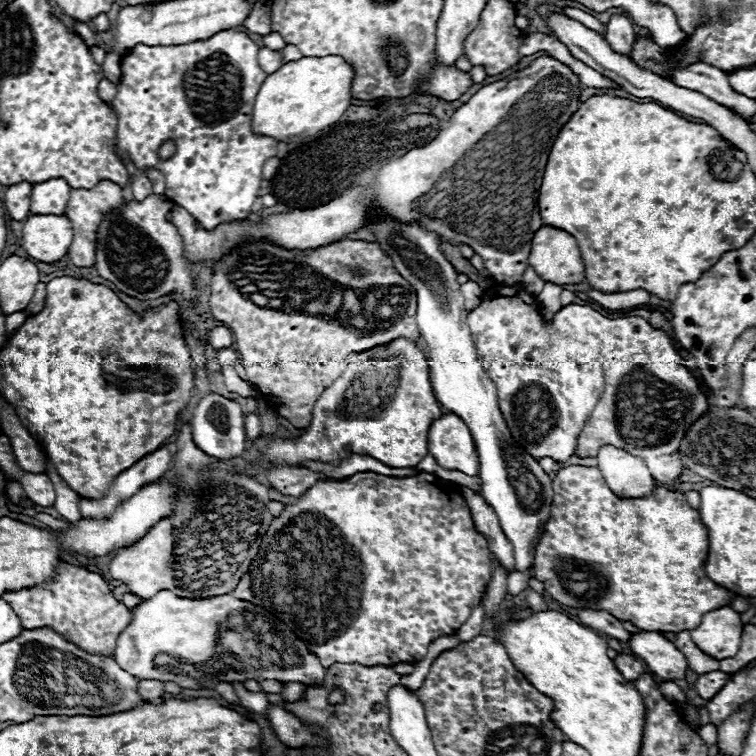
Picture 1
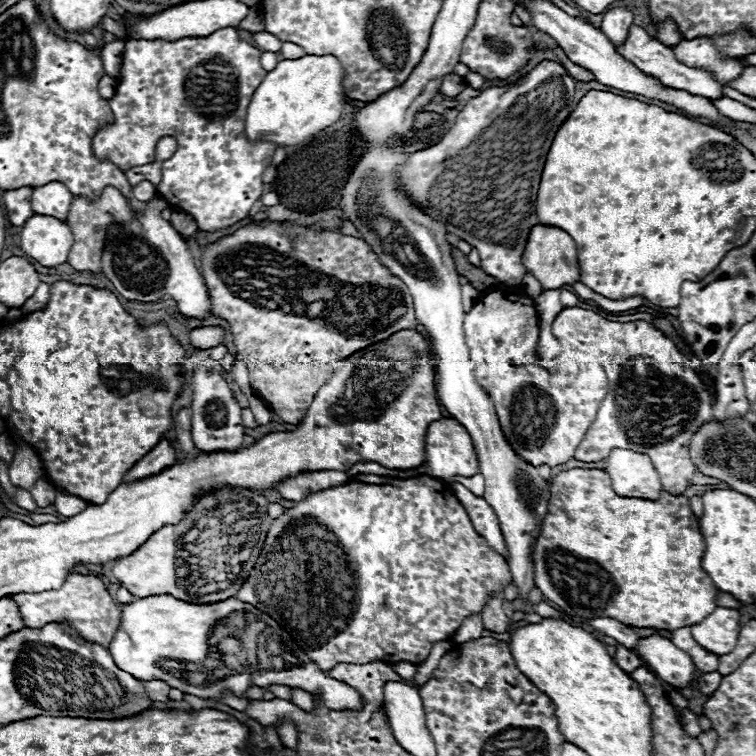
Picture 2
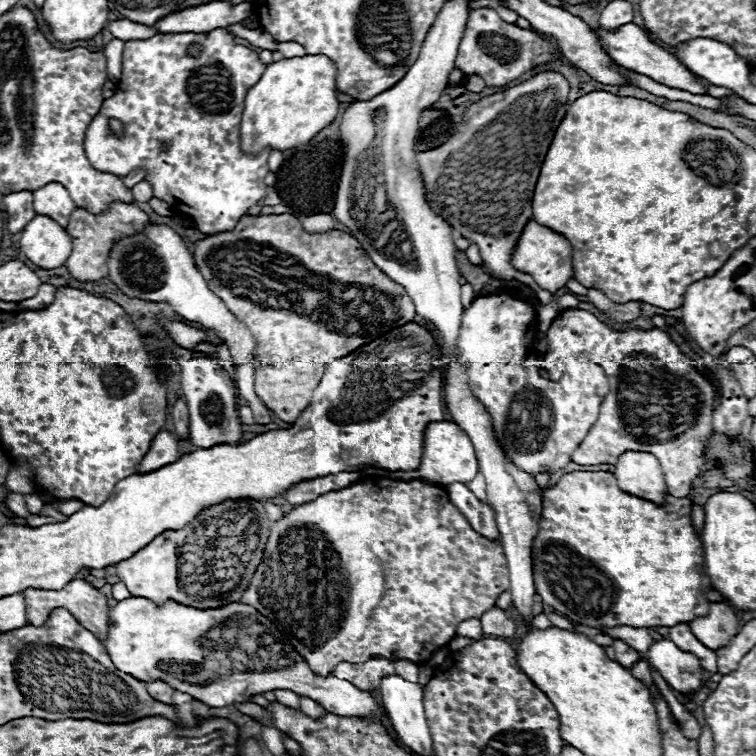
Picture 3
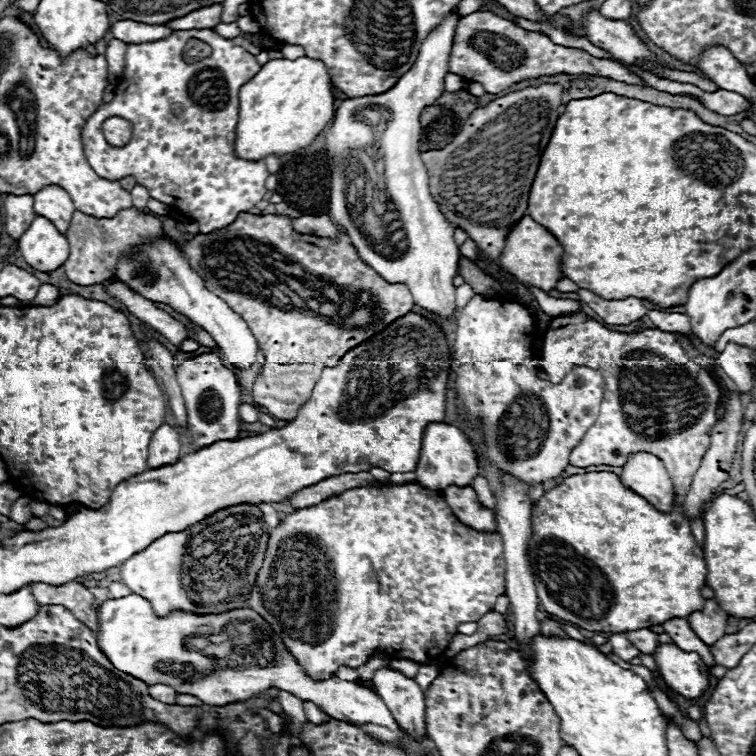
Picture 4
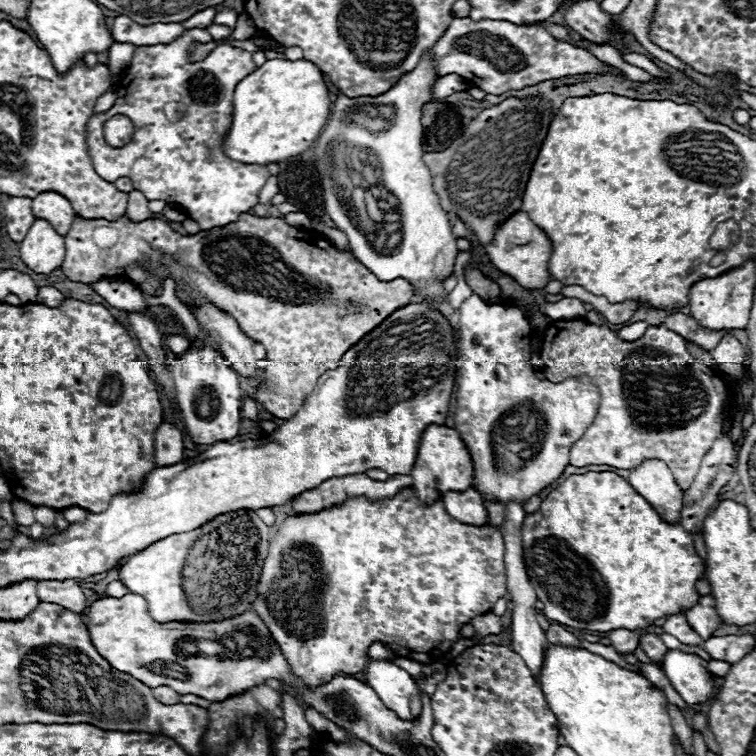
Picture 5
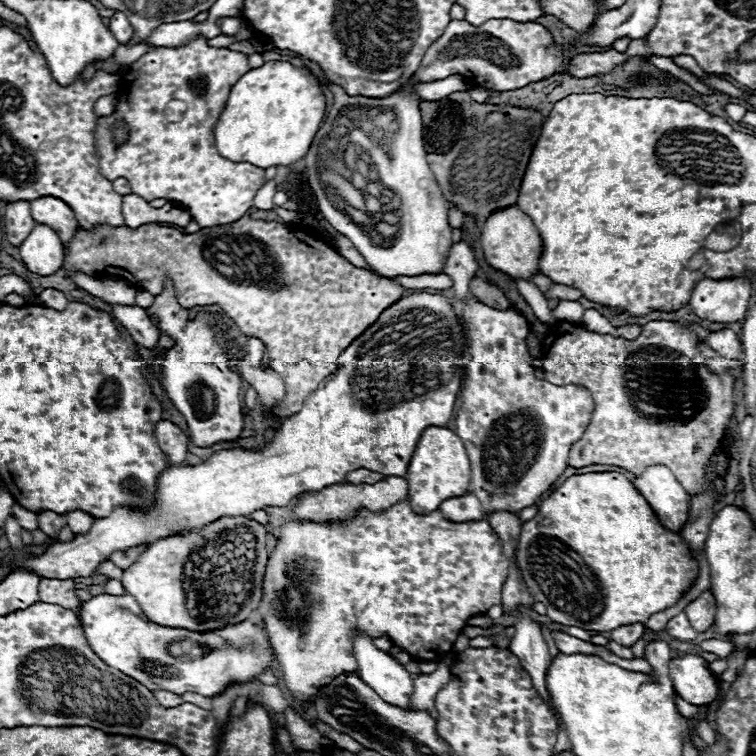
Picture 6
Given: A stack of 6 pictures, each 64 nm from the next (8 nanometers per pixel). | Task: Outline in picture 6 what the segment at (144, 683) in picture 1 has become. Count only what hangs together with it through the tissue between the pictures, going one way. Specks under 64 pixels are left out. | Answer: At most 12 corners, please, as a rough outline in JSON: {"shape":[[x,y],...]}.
{"shape":[[156,690],[154,696],[162,706],[174,708],[184,702],[182,696]]}

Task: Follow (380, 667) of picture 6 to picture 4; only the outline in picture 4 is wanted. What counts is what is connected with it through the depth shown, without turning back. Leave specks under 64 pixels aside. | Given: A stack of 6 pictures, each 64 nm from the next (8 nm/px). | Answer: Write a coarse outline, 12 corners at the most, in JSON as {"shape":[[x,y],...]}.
{"shape":[[394,668],[372,686],[408,736],[424,736],[424,692]]}

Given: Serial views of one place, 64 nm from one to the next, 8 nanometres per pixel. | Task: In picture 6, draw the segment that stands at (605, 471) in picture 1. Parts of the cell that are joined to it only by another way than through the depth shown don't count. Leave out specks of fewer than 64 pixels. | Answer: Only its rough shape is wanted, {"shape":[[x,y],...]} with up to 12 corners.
{"shape":[[666,466],[632,482],[662,526],[682,532],[692,498]]}

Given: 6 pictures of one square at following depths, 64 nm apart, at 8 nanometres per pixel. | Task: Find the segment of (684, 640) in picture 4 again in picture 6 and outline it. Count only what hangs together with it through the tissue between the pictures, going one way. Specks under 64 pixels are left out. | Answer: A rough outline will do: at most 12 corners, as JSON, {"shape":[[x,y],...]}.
{"shape":[[686,614],[674,616],[666,632],[678,640],[694,640],[698,632]]}

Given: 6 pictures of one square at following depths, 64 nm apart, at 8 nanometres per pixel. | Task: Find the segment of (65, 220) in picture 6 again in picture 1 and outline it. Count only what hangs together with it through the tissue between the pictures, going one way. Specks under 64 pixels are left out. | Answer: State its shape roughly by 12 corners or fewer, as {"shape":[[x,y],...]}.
{"shape":[[62,178],[34,184],[32,214],[64,214],[70,186]]}

